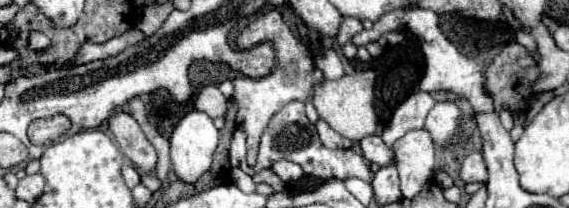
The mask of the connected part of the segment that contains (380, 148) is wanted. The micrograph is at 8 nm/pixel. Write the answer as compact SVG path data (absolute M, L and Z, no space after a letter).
M368 135L360 141L360 147L362 147L362 155L366 157L370 163L376 163L378 167L386 167L392 159L392 165L396 163L394 161L394 153L390 151L390 147L382 141L380 135Z

